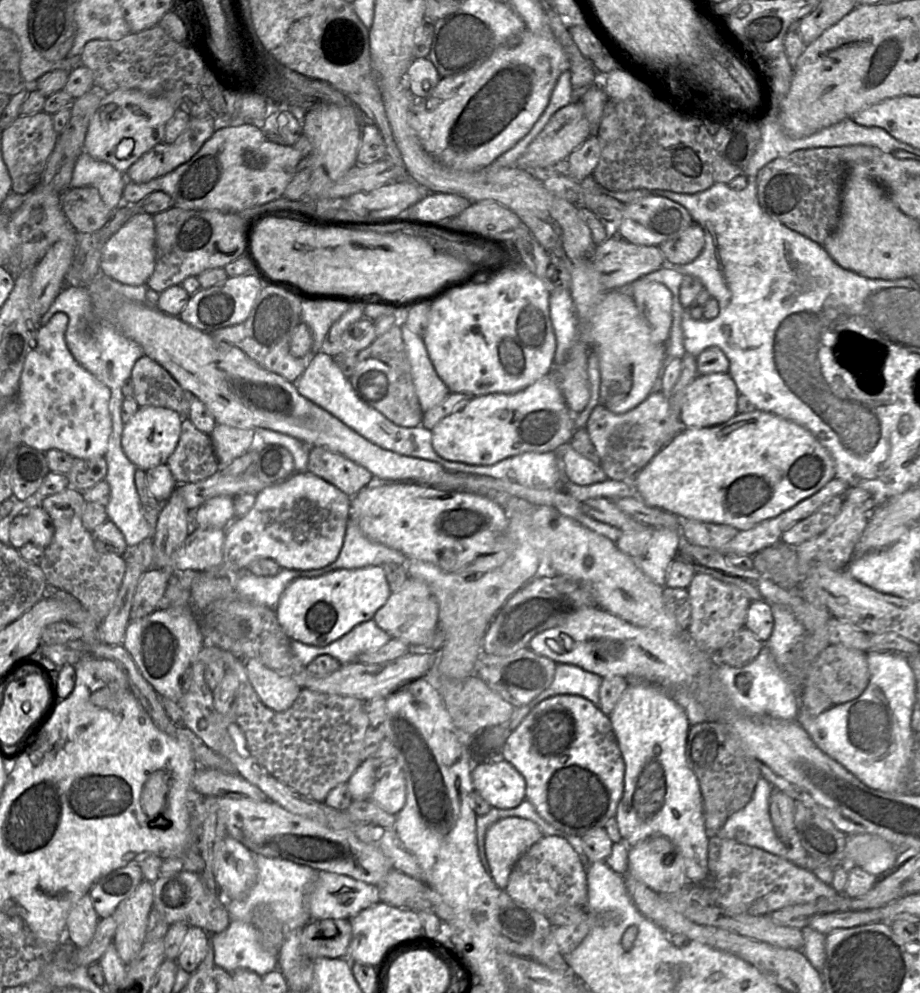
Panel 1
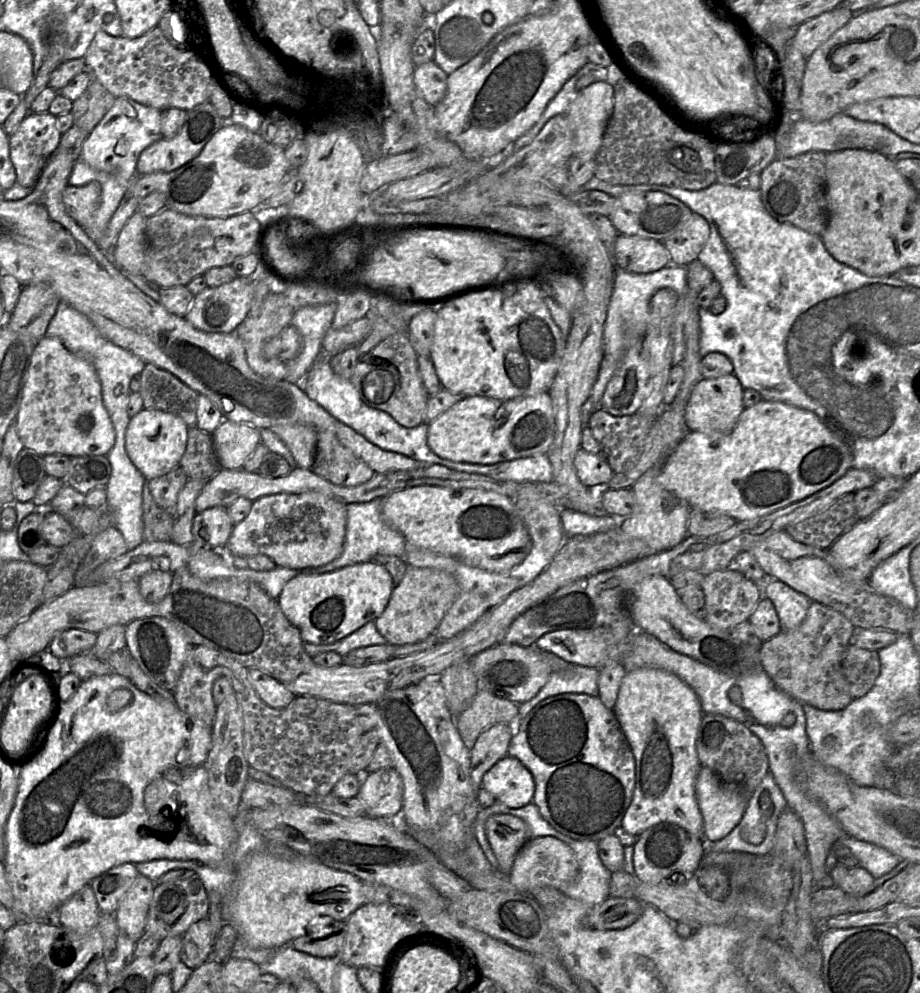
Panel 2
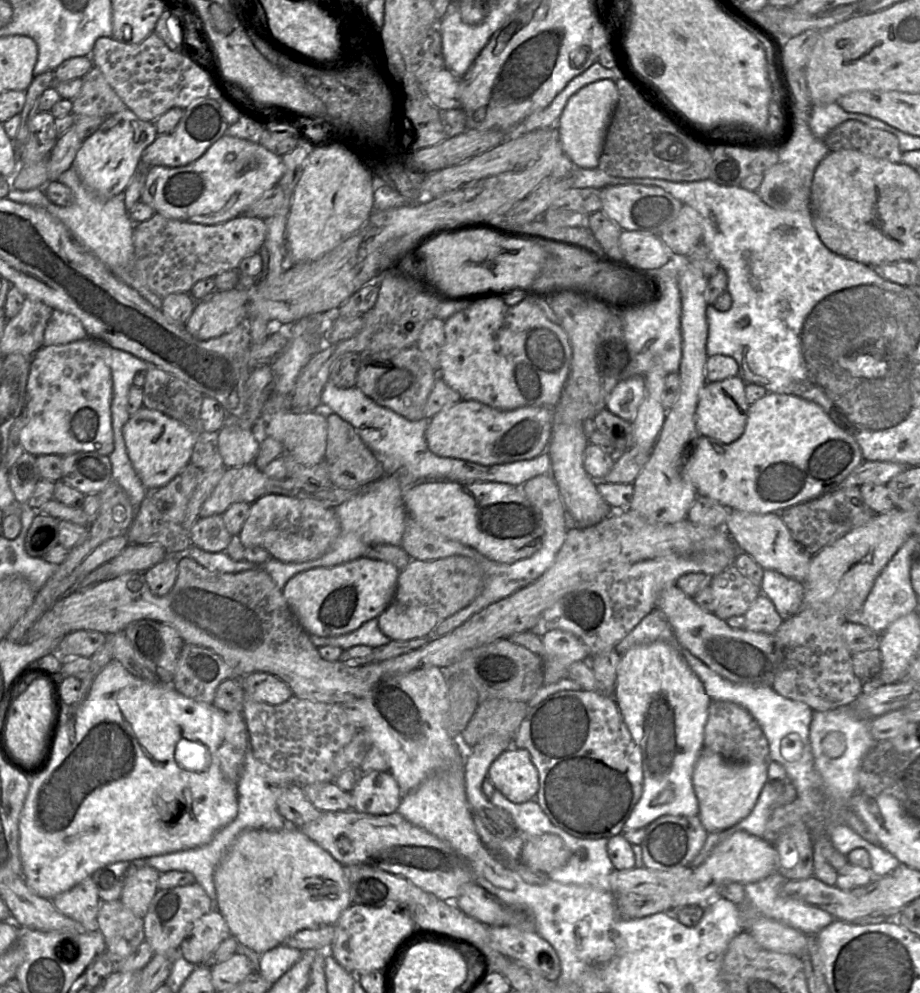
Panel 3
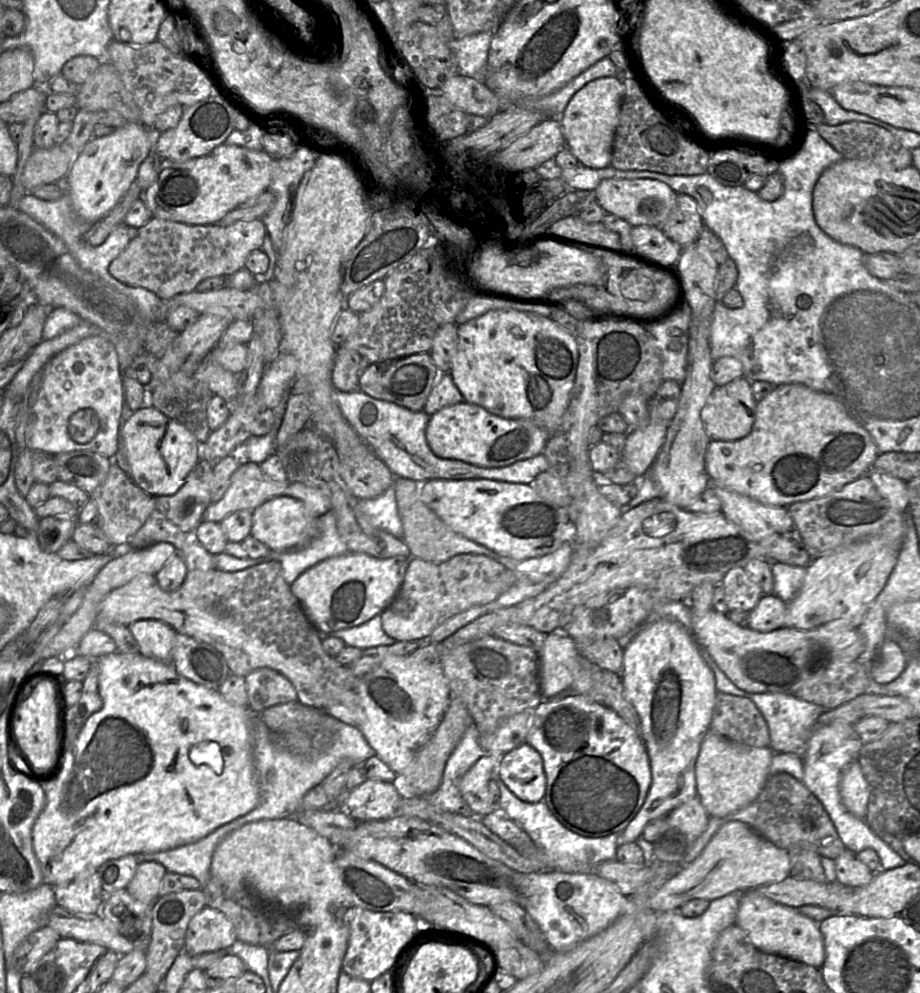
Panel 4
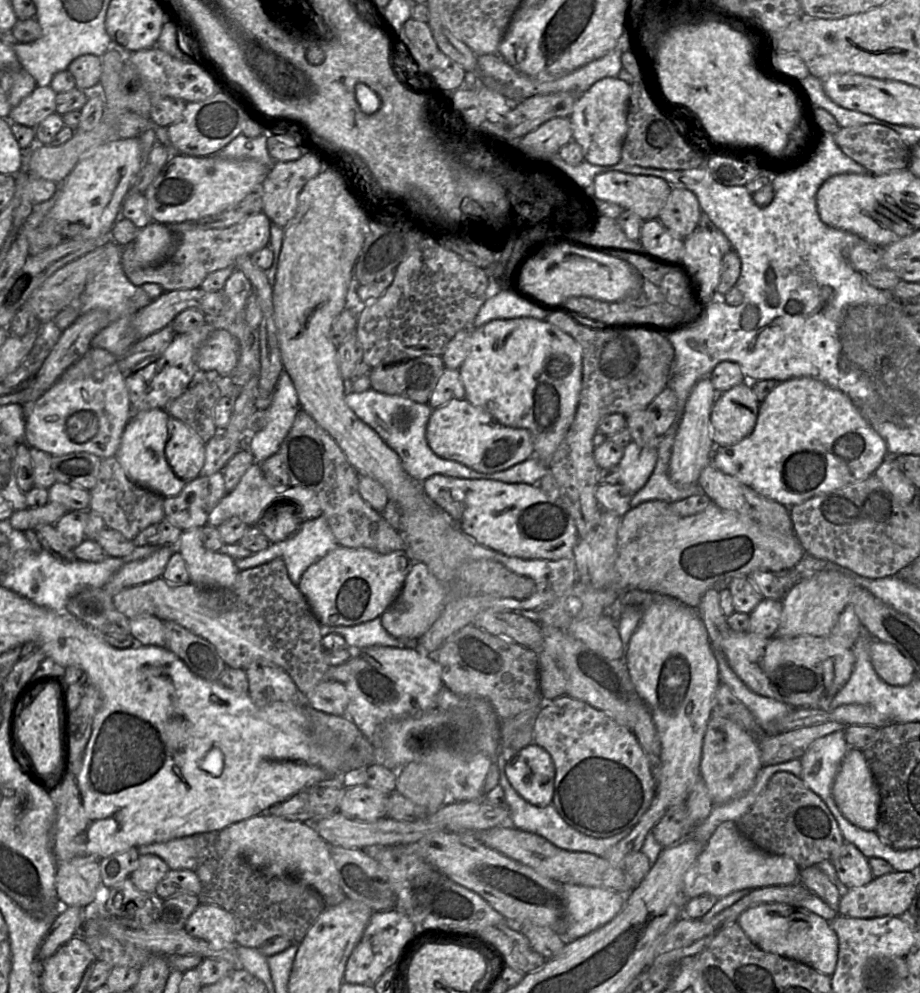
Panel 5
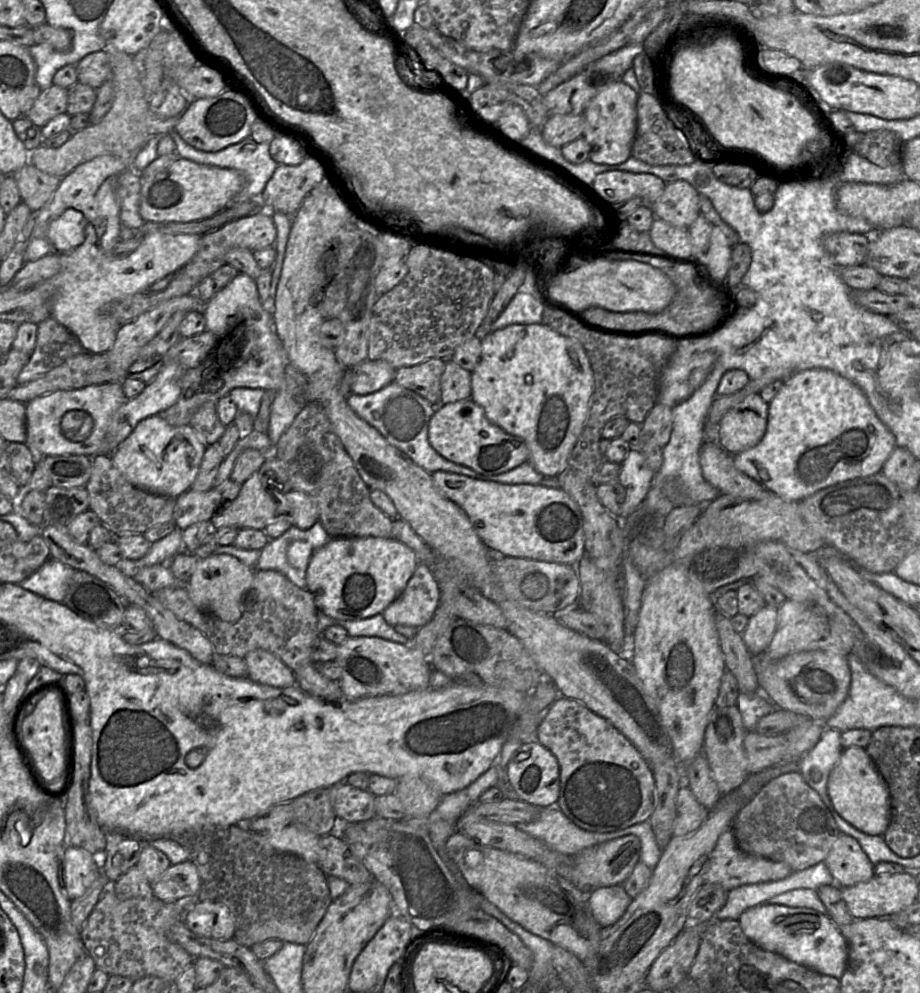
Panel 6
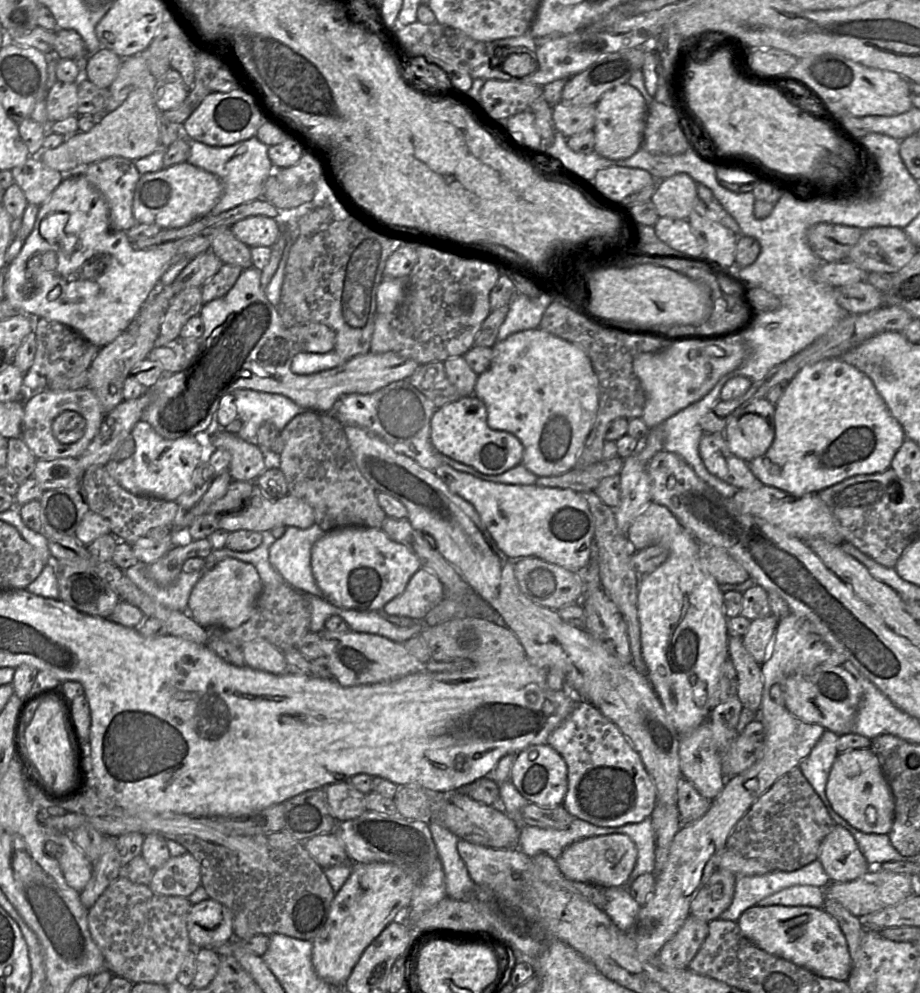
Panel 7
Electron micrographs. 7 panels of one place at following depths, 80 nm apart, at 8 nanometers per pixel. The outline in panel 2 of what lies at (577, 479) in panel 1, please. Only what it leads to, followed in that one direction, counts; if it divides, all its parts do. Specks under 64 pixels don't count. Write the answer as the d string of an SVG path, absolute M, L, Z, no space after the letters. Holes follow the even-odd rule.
M582 448L575 454L574 466L578 478L588 487L607 484L613 475L603 455L592 454Z

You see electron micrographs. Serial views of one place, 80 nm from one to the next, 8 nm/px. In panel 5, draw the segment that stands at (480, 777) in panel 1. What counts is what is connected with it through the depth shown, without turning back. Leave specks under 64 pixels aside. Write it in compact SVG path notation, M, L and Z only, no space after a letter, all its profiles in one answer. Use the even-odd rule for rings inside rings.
M532 743L518 751L505 766L506 776L514 790L535 806L552 804L555 765L550 754Z

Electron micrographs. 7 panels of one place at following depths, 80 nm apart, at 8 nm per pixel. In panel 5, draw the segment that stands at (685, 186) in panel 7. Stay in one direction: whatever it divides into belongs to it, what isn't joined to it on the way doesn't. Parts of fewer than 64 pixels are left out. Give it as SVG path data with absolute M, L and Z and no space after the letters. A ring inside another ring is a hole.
M672 188L658 220L671 232L685 239L698 227L700 215L699 202L693 192Z

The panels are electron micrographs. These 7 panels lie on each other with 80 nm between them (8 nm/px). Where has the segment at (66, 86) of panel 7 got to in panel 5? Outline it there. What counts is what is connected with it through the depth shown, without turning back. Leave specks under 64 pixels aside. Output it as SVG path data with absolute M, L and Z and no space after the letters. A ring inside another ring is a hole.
M37 86L17 106L12 107L8 120L36 128L46 117L55 113L57 93L49 86Z

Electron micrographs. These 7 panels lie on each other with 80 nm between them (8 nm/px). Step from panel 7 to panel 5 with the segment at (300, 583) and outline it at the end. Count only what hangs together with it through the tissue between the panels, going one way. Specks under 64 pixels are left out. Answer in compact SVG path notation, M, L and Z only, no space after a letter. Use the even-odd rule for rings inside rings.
M322 514L317 518L303 521L299 529L289 538L283 541L270 543L266 549L256 552L246 558L234 559L234 561L235 565L240 570L244 570L267 563L275 558L281 558L286 565L291 582L295 586L298 586L303 573L307 568L327 555L338 545L325 516Z

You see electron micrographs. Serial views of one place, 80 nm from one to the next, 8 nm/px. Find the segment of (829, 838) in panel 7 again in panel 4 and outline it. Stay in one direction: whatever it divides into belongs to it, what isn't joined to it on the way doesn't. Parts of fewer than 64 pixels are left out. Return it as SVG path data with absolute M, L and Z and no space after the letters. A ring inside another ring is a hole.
M845 849L835 860L836 882L849 888L862 888L874 878L874 873L861 862L857 853Z

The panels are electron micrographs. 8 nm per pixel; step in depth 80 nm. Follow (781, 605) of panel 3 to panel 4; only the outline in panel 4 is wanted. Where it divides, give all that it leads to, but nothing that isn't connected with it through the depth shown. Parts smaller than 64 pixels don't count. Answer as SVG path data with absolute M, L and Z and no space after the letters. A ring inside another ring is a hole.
M772 563L771 571L774 580L773 594L788 604L801 589L806 568L783 563Z

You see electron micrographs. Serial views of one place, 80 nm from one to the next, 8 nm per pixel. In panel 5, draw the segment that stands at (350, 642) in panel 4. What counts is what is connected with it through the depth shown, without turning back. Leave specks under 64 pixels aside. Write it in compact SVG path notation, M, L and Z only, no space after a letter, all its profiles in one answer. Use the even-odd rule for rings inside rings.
M381 616L353 626L337 626L337 628L333 628L331 633L343 636L346 640L346 646L353 650L373 645L404 646L402 641L386 631L382 625Z

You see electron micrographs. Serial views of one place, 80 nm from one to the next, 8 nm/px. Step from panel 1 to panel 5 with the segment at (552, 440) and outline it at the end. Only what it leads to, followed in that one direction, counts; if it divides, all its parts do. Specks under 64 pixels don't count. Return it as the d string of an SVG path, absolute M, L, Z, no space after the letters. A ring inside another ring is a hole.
M465 398L451 400L432 411L426 426L426 441L437 456L482 473L506 470L534 456L532 437L528 430L500 424Z

